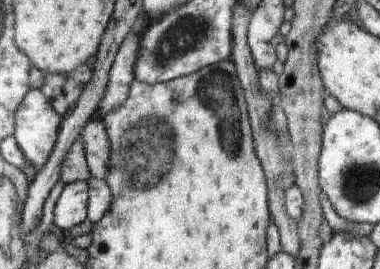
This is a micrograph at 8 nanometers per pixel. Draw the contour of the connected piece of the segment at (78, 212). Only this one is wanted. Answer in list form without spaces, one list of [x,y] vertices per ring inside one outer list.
[[[86,181],[65,186],[54,208],[54,226],[72,231],[78,224],[85,223],[86,204],[89,204],[88,186]]]

